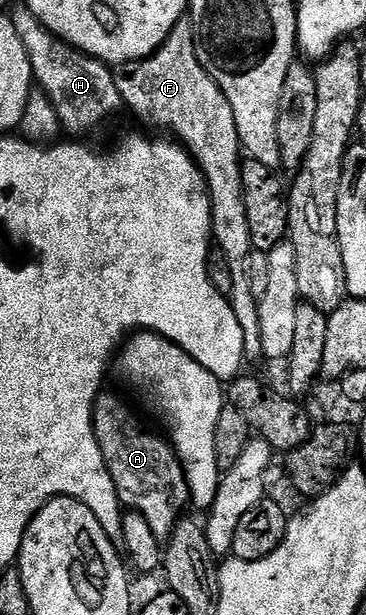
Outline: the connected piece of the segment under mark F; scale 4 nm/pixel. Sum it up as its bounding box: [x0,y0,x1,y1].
[113,21,263,360]

